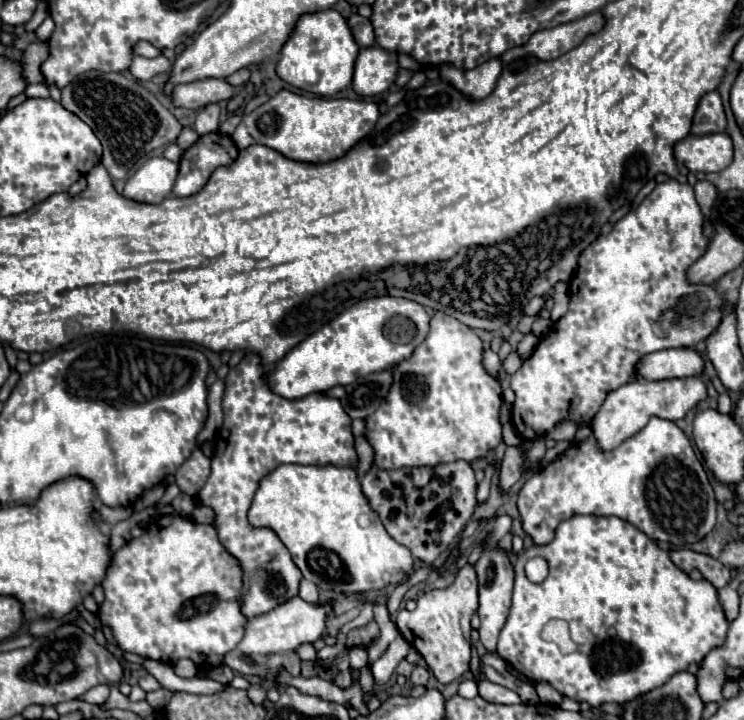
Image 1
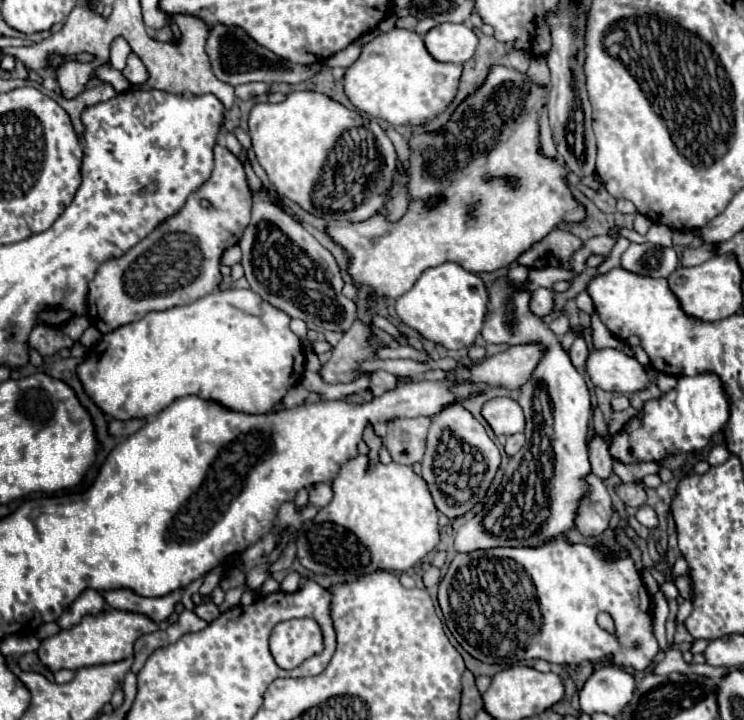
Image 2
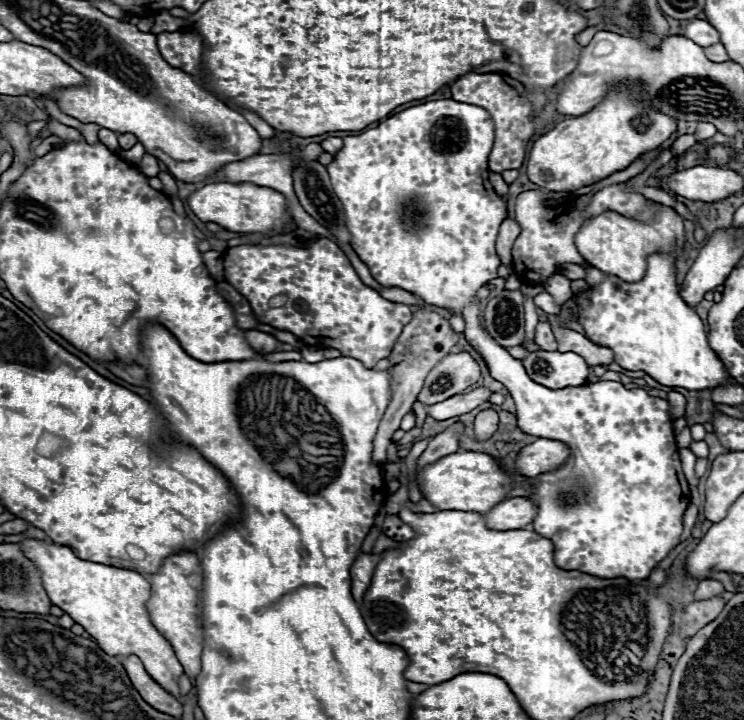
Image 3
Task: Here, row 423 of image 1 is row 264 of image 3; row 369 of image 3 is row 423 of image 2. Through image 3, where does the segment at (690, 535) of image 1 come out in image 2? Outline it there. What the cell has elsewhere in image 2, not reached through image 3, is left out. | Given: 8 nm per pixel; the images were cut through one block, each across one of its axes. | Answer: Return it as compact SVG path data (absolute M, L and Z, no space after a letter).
M700 374L700 376L682 376L678 378L678 386L672 388L668 394L662 394L656 400L648 400L642 408L640 416L632 416L620 432L616 432L610 438L610 454L622 464L634 464L634 462L662 462L666 456L678 454L678 452L698 452L704 446L708 446L710 438L720 432L728 420L728 400L722 390L722 384L712 374Z

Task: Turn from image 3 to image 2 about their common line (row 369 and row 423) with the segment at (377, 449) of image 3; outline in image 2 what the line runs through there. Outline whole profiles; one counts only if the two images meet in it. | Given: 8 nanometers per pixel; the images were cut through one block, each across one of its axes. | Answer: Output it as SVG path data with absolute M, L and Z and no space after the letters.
M398 418L388 422L386 448L394 462L404 466L414 466L422 462L426 452L426 434L430 428L430 418Z

